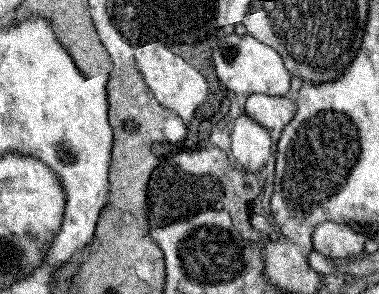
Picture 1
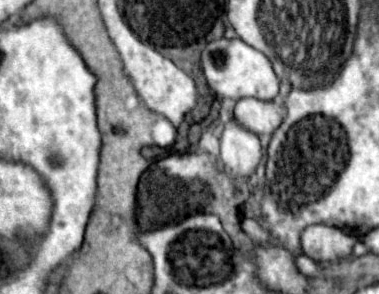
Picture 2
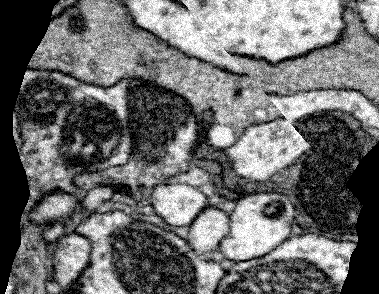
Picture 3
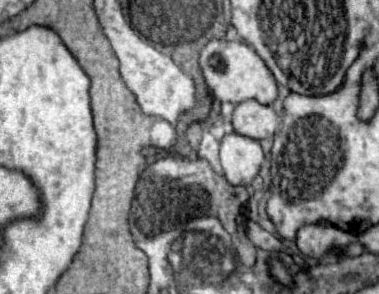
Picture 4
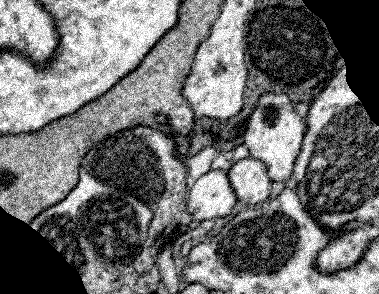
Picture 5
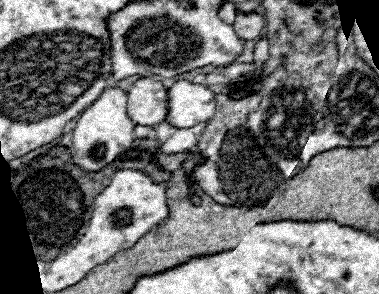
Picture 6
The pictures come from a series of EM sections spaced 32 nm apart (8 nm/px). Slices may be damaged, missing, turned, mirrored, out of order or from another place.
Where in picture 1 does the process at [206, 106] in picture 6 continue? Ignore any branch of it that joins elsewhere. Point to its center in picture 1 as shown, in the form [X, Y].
[251, 141]

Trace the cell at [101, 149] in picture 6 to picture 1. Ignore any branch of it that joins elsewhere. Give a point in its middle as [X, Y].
[246, 66]

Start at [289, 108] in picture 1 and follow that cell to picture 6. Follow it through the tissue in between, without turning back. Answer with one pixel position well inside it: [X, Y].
[147, 104]

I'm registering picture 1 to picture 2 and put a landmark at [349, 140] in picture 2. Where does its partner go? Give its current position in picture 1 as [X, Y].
[360, 137]

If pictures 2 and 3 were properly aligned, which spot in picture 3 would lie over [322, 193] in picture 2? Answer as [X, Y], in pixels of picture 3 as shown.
[117, 271]

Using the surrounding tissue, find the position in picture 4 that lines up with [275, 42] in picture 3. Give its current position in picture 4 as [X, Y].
[71, 84]

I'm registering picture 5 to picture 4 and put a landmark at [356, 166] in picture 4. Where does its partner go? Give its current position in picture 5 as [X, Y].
[282, 287]

